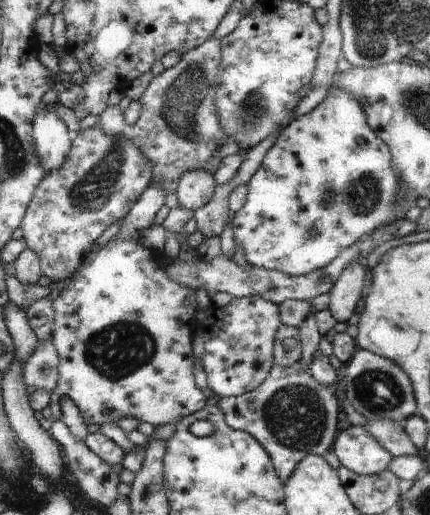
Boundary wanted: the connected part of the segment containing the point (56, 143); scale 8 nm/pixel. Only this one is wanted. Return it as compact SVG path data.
M59 101L41 105L33 118L37 156L41 160L46 176L63 168L73 148L74 135L59 116L59 105Z

